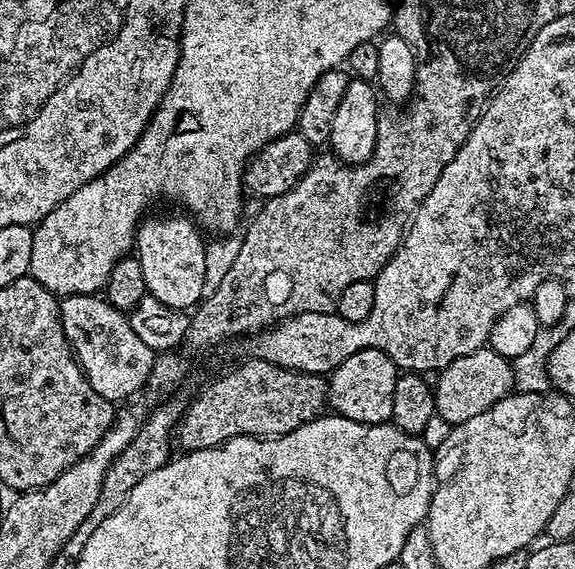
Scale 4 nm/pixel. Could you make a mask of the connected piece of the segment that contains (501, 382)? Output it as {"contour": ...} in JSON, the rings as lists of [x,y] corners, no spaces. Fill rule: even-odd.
{"contour":[[[484,346],[473,354],[457,358],[443,368],[436,377],[434,402],[438,419],[455,427],[467,422],[476,414],[484,413],[491,405],[507,396],[514,387],[513,368],[510,359],[497,354],[490,346]]]}

